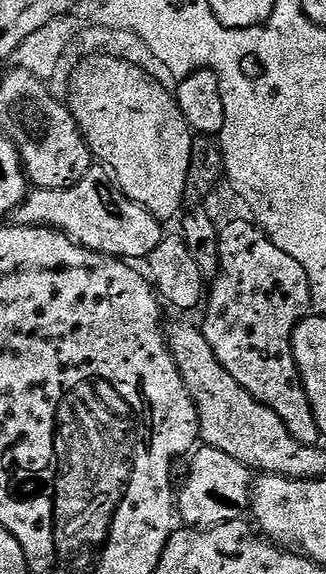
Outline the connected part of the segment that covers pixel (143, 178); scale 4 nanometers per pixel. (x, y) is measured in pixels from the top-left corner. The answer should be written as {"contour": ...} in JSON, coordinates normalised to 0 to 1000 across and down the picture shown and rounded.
{"contour":[[[298,105],[273,108],[239,127],[224,171],[206,181],[288,275],[344,300],[371,331],[405,350],[436,357],[475,383],[497,389],[515,389],[558,369],[555,355],[564,359],[574,350],[586,256],[598,233],[574,207],[561,207],[561,193],[549,193],[534,164],[506,159],[426,117],[396,118],[396,108]]]}

